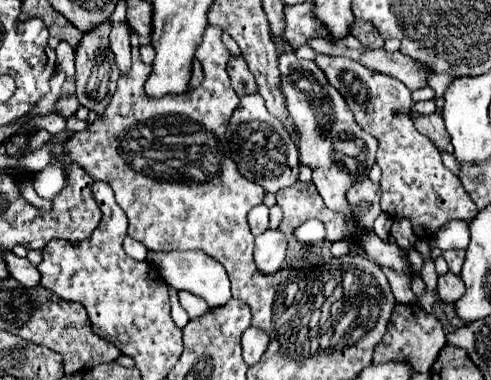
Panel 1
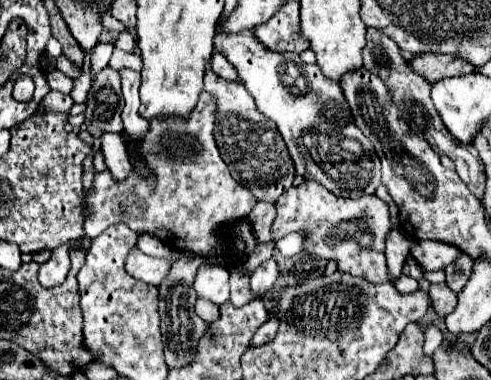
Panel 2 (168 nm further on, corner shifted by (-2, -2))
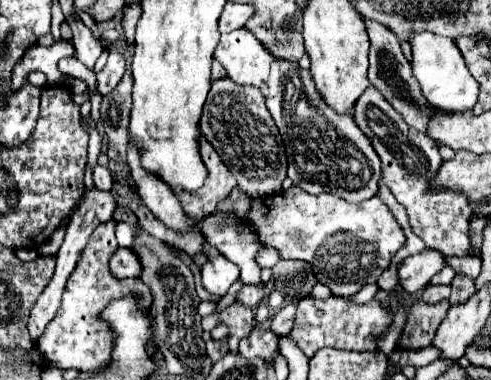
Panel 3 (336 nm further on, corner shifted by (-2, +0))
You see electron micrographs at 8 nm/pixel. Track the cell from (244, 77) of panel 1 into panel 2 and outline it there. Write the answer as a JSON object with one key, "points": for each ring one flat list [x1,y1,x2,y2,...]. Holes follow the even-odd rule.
{"points":[[213,54,213,58,211,58,211,70,215,72,215,74,219,74,221,78,225,78,225,80,231,80,231,82,239,82,239,78,237,78,237,72,235,72,235,68,221,56,221,54]]}

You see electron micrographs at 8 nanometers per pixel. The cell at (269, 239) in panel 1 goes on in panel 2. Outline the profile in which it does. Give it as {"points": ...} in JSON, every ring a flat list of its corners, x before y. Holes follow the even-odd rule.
{"points":[[273,258,265,260,253,274,251,274,251,292,253,294,265,294,273,288,275,280,279,276,277,262]]}

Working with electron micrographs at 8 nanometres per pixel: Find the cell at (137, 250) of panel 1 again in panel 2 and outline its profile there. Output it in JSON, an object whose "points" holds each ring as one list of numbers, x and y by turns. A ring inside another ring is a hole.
{"points":[[133,248,127,256,125,270,127,270,127,274,131,274,137,280,157,286,167,276,167,272,175,260,179,260,179,254,175,254,175,258,151,258,151,256,143,254,139,248]]}

